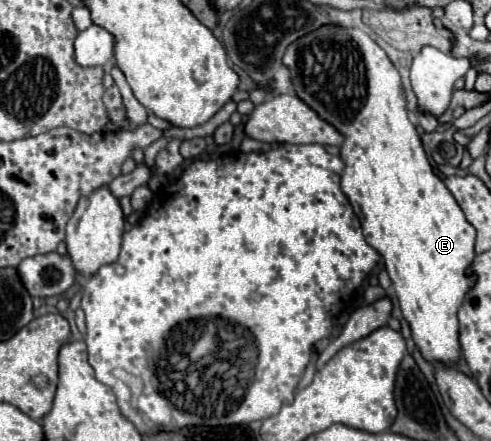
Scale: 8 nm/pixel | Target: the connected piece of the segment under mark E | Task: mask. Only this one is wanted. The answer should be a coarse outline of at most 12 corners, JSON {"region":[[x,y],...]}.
{"region":[[359,28],[283,56],[427,362],[461,358],[475,228]]}

